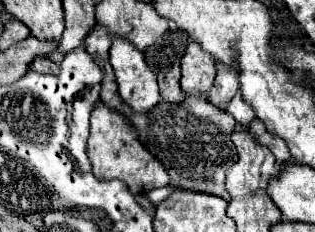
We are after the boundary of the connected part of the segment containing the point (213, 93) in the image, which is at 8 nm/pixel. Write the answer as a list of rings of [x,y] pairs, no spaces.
[[[217,65],[217,77],[215,85],[209,91],[209,99],[215,107],[225,109],[225,105],[231,101],[231,97],[237,93],[239,81],[235,69],[227,69],[227,65]]]

